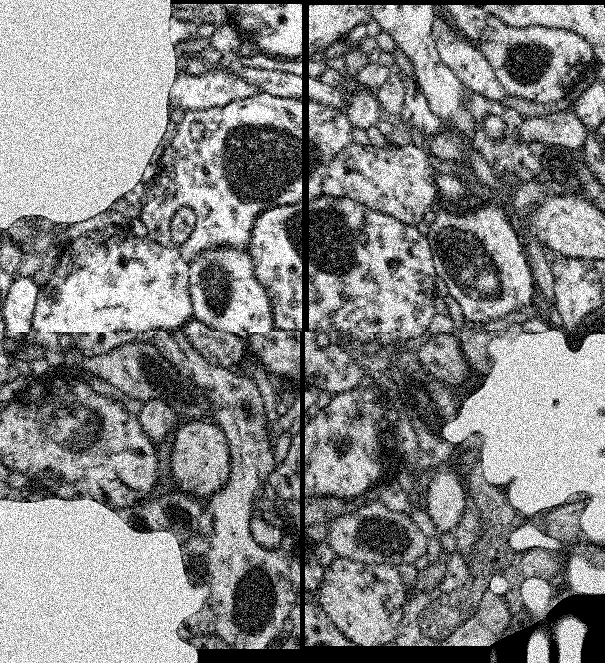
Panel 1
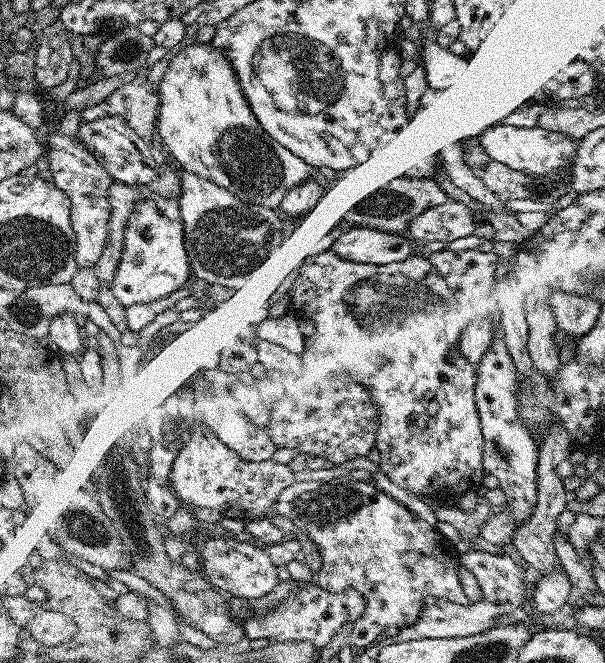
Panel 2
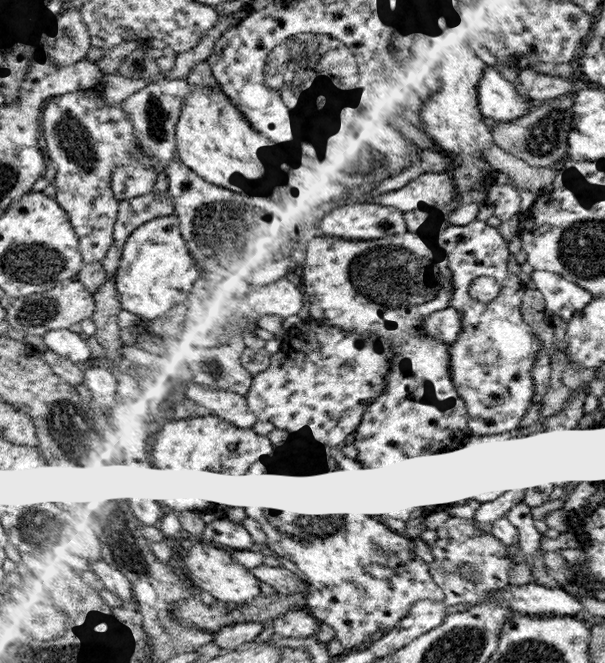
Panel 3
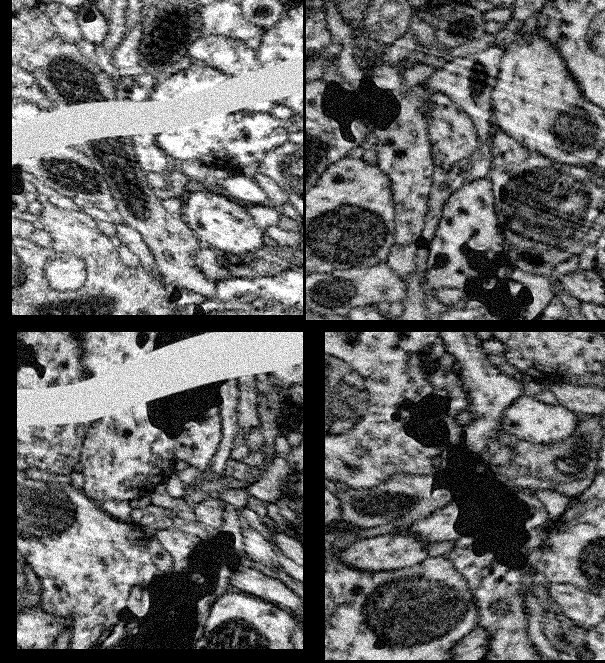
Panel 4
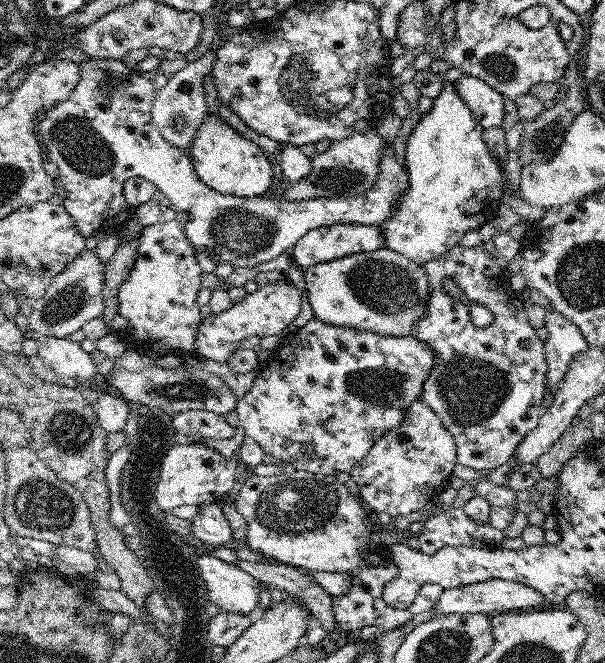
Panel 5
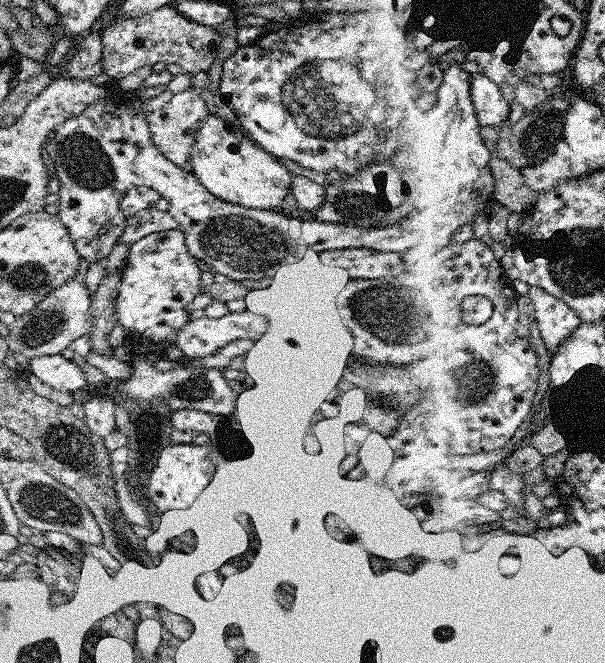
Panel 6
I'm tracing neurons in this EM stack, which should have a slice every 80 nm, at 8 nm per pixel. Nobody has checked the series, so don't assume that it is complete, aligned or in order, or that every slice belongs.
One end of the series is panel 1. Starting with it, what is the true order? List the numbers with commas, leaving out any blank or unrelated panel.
1, 5, 6, 3, 4, 2

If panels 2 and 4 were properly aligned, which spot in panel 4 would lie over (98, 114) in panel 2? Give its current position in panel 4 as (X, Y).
(431, 85)

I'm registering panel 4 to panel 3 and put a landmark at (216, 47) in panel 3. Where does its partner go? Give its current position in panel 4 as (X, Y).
(540, 10)

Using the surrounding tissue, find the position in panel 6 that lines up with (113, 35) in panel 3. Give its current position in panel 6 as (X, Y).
(128, 59)

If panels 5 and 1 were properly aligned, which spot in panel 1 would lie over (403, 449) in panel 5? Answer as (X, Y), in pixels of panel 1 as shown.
(370, 190)

